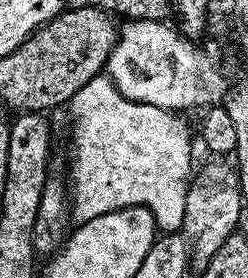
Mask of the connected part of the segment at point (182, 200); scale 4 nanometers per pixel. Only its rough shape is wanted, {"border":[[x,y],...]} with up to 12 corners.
{"border":[[106,75],[70,101],[69,212],[183,227],[191,136]]}

